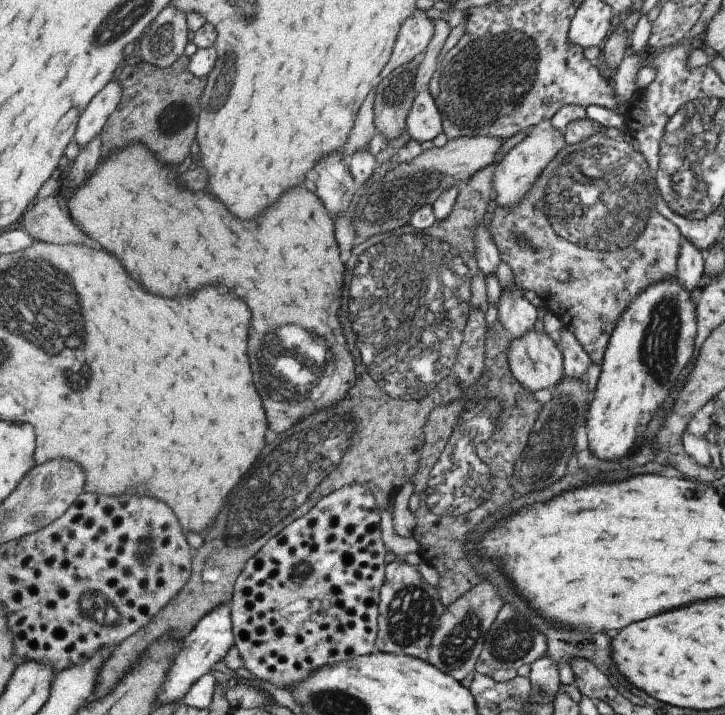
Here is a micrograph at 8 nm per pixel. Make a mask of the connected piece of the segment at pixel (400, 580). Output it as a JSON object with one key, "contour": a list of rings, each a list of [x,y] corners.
{"contour":[[[393,562],[387,566],[385,586],[381,588],[381,618],[379,618],[379,638],[377,652],[399,654],[399,656],[415,656],[429,660],[431,642],[441,626],[441,618],[447,606],[443,606],[439,592],[431,586],[419,572],[417,566],[409,566],[403,562]]]}

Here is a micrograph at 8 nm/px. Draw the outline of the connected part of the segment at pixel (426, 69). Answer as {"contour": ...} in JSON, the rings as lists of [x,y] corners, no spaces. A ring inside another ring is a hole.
{"contour":[[[435,20],[435,26],[437,26],[437,34],[435,34],[429,50],[425,52],[423,64],[419,66],[419,76],[417,76],[417,88],[419,88],[419,90],[417,90],[417,92],[421,92],[421,90],[425,92],[425,90],[431,88],[429,84],[431,84],[435,72],[439,70],[437,58],[439,58],[443,46],[445,46],[445,40],[447,40],[449,34],[451,34],[451,28],[449,28],[449,24],[447,24],[445,20]]]}

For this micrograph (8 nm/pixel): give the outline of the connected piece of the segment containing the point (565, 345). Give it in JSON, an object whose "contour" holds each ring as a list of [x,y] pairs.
{"contour":[[[561,328],[557,332],[557,336],[559,336],[561,350],[565,354],[565,374],[567,374],[567,378],[585,378],[585,372],[591,364],[591,358],[583,350],[581,342],[567,328]]]}

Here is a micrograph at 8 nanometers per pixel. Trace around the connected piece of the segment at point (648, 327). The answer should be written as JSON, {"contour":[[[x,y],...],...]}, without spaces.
{"contour":[[[677,278],[663,280],[641,290],[617,318],[583,424],[589,452],[599,460],[617,462],[637,450],[647,422],[691,360],[697,336],[697,306],[693,306],[689,294]]]}

